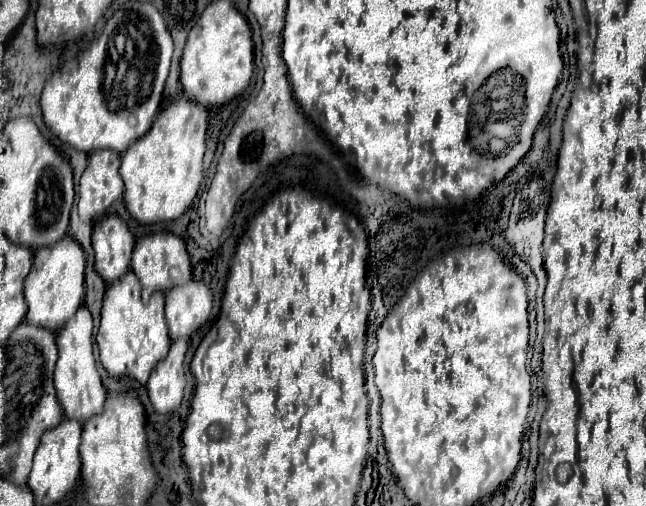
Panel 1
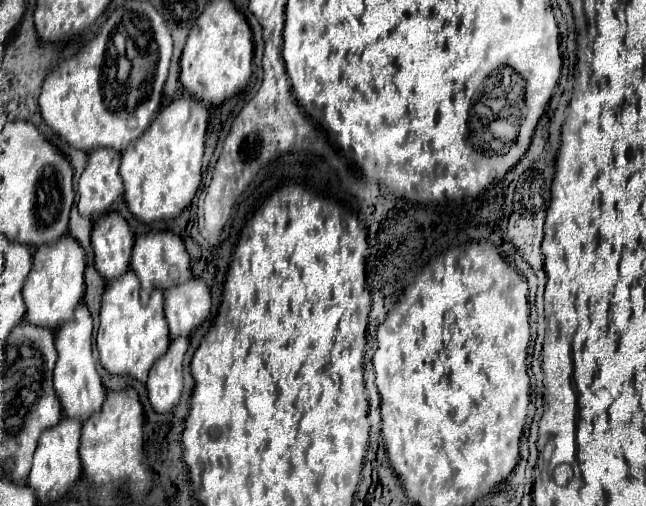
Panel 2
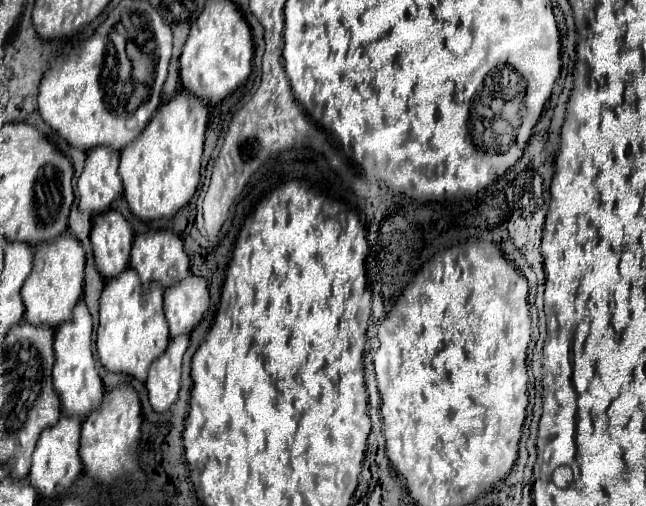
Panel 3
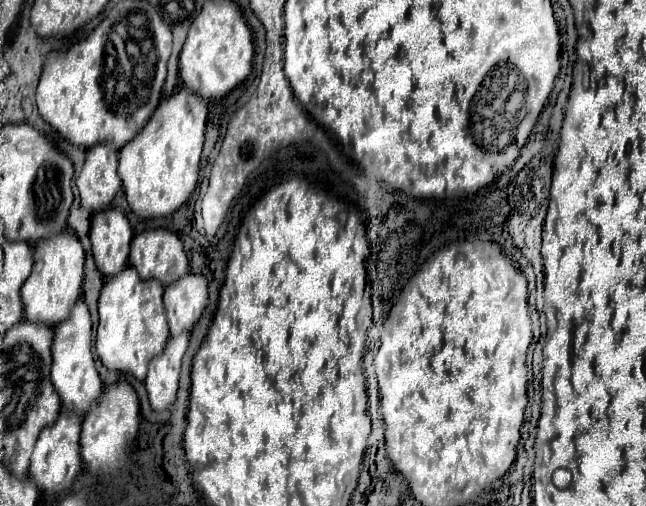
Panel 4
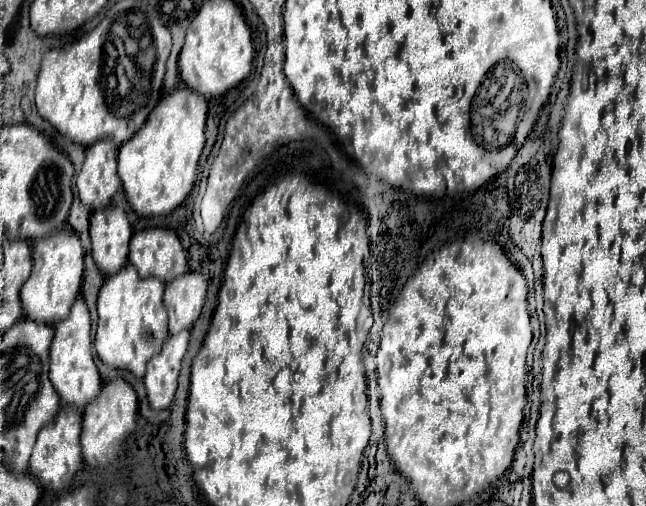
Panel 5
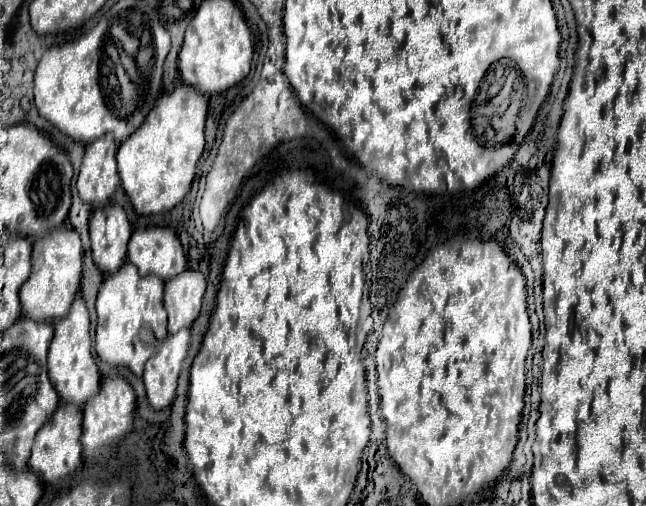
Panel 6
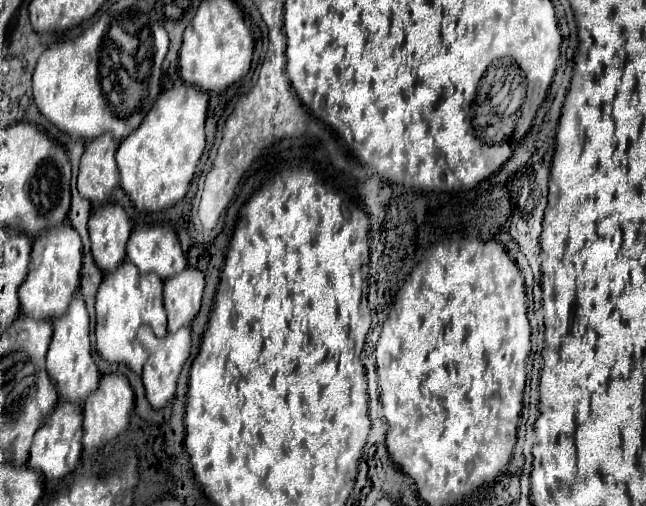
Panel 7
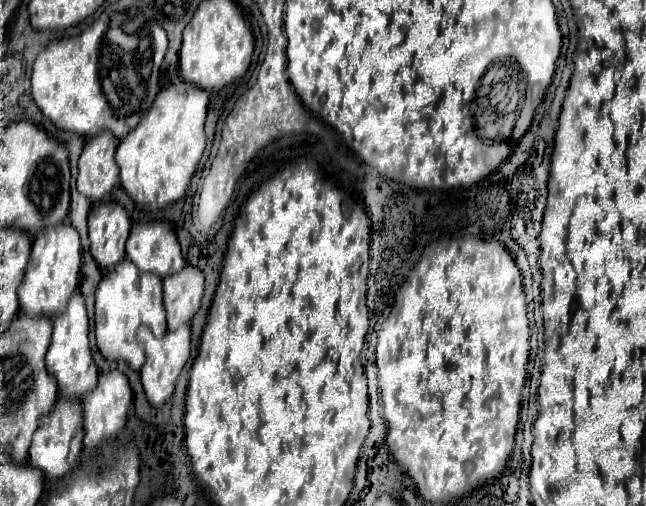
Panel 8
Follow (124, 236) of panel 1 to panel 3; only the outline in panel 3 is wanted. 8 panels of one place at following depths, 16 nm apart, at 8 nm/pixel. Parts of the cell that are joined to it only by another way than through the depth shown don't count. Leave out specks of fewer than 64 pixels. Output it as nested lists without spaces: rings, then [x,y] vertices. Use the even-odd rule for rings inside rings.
[[[118,210],[106,212],[106,216],[94,220],[90,240],[94,248],[96,270],[106,280],[112,280],[128,270],[134,234]]]

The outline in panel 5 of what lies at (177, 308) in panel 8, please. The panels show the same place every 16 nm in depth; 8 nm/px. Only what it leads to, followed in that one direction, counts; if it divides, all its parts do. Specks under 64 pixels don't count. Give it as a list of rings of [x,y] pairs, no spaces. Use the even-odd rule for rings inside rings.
[[[188,272],[188,276],[180,276],[176,284],[168,284],[168,288],[164,288],[164,308],[168,312],[170,334],[192,330],[194,322],[202,314],[206,288],[208,282],[198,272]]]

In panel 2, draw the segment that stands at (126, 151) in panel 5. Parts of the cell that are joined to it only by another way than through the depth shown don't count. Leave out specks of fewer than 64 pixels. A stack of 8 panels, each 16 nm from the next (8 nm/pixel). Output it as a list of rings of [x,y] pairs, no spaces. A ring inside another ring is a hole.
[[[180,96],[172,100],[168,106],[164,106],[150,128],[140,136],[140,140],[134,140],[124,152],[120,162],[120,176],[124,180],[124,200],[134,218],[138,218],[144,224],[156,222],[156,220],[170,220],[180,216],[196,196],[200,182],[202,182],[202,156],[204,156],[204,142],[206,142],[206,128],[208,128],[208,110],[206,106],[198,104],[190,96]]]

